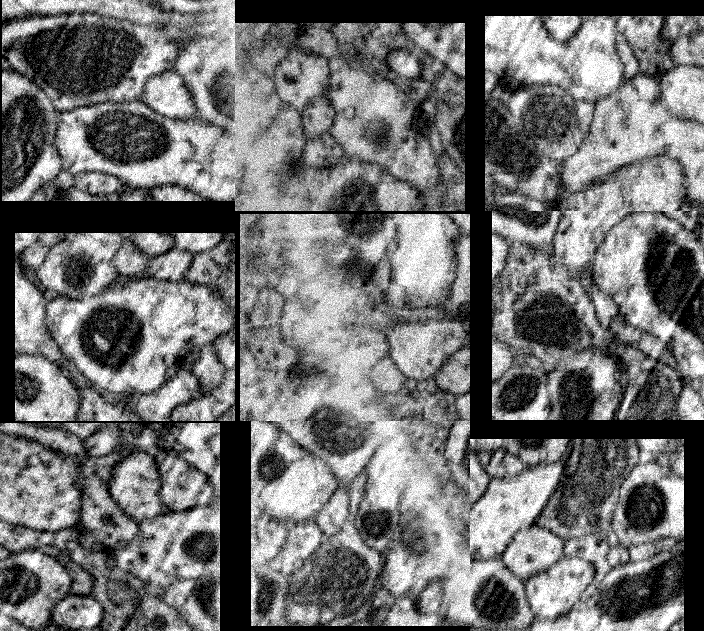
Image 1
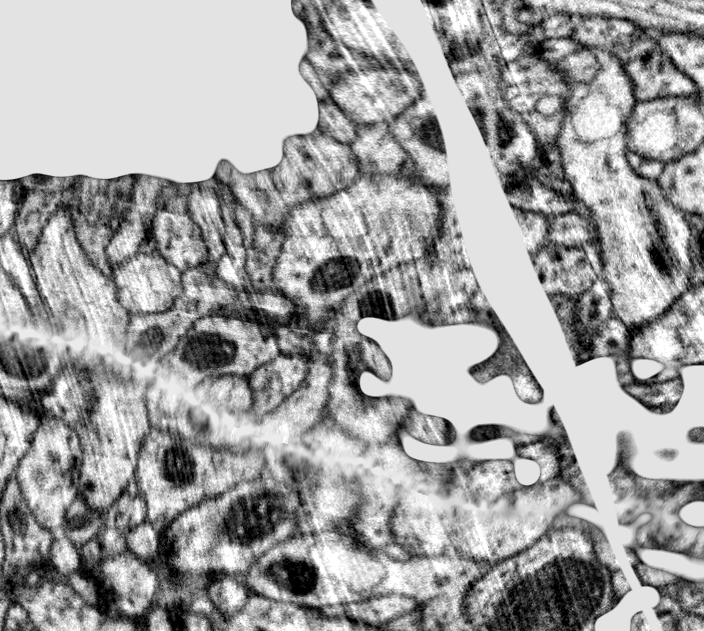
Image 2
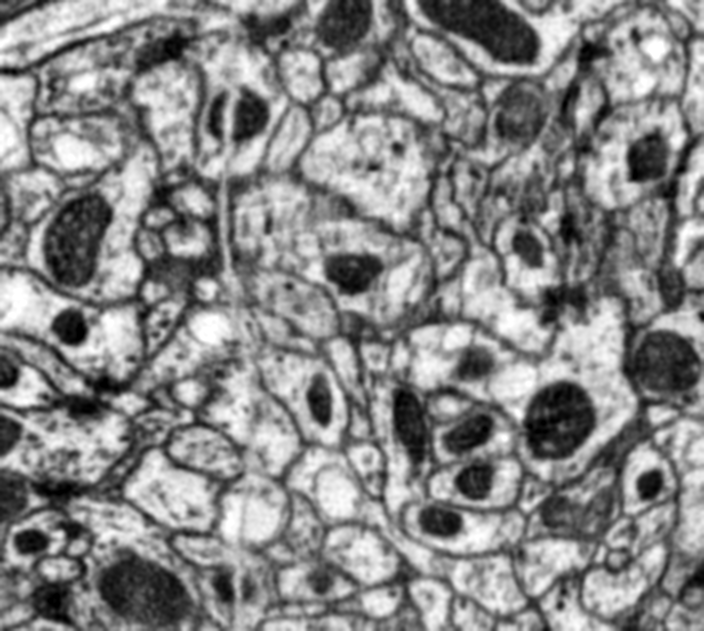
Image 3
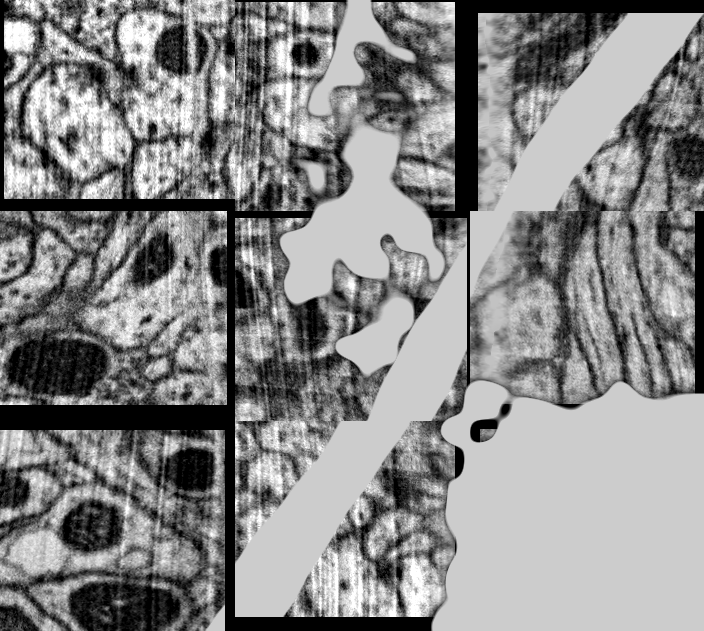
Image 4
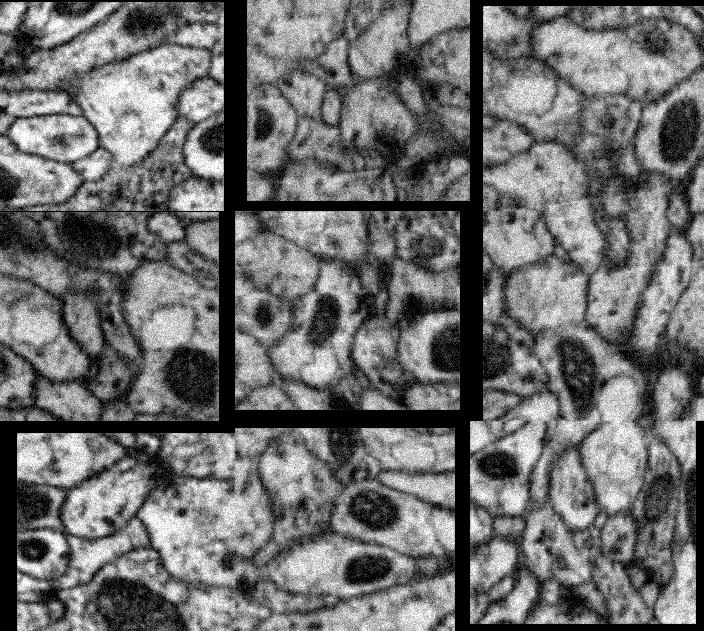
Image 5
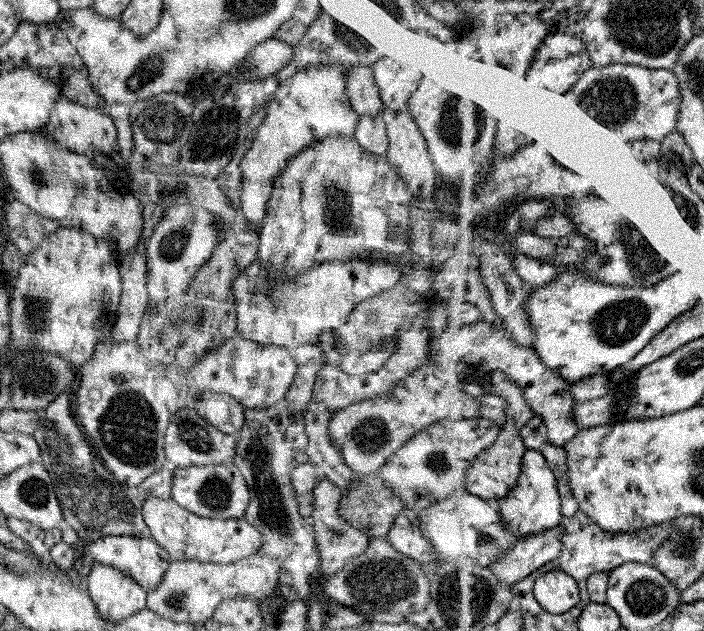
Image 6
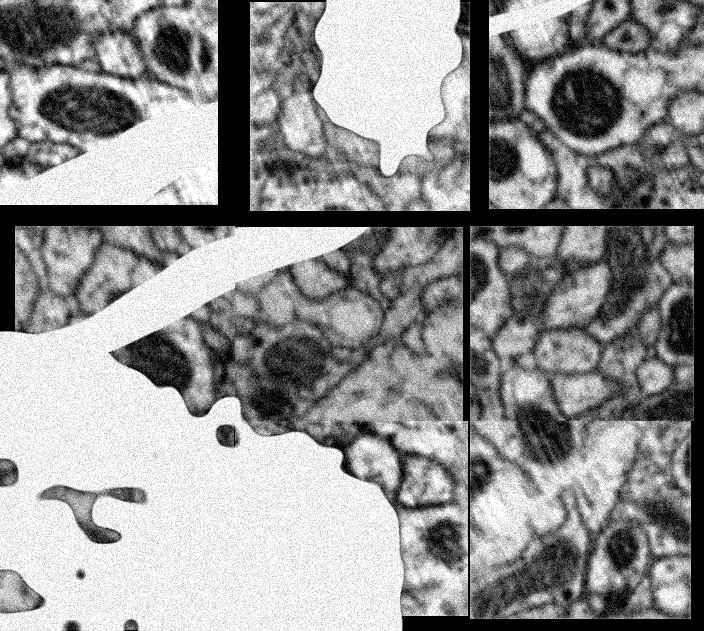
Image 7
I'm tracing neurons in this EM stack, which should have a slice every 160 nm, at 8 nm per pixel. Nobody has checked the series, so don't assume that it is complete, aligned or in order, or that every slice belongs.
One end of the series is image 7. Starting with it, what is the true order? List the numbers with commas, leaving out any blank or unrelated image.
7, 1, 6, 3, 2, 5, 4

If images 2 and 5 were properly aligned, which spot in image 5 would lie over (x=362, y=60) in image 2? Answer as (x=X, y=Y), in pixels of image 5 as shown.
(x=310, y=49)

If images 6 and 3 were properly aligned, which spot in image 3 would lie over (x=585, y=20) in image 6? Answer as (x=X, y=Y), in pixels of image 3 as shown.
(x=127, y=56)

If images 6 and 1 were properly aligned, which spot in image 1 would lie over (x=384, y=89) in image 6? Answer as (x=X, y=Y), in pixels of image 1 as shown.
(x=308, y=98)

